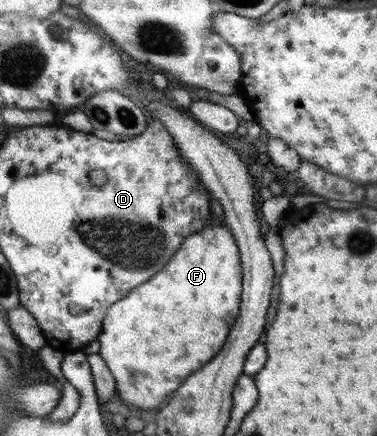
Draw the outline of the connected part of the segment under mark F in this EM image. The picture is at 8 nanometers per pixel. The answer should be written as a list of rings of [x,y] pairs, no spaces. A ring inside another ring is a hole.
[[[210,223],[200,231],[188,234],[180,251],[172,257],[172,261],[168,261],[162,271],[158,271],[150,281],[142,283],[108,309],[98,345],[100,357],[106,361],[116,379],[118,399],[127,406],[136,405],[139,411],[160,407],[164,399],[174,393],[190,373],[198,371],[200,365],[211,361],[223,348],[230,327],[238,317],[243,287],[241,269],[241,257],[233,233],[228,227],[220,224],[214,227]]]

